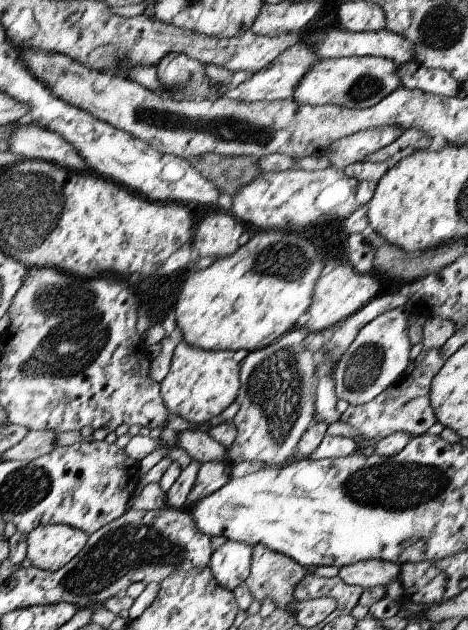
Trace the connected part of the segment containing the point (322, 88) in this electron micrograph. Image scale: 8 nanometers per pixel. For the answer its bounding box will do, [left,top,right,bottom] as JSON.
[293,56,400,109]

